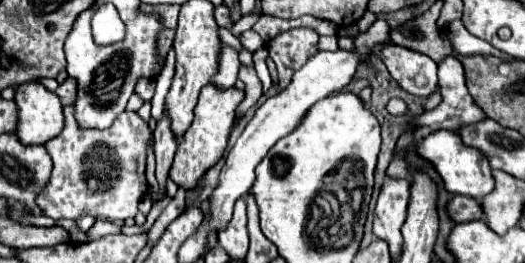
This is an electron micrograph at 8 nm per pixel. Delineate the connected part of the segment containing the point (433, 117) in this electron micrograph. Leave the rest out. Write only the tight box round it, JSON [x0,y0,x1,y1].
[414,55,486,131]

